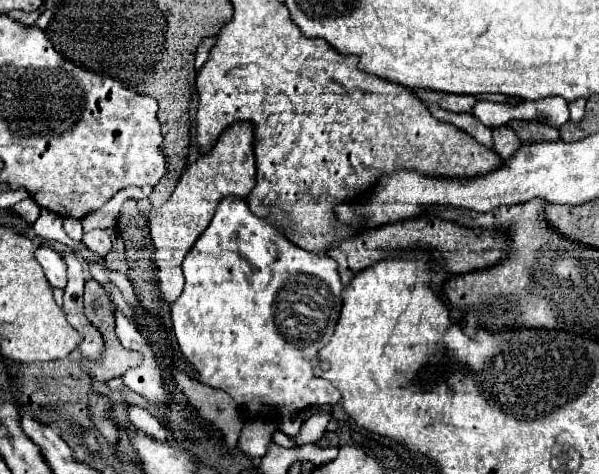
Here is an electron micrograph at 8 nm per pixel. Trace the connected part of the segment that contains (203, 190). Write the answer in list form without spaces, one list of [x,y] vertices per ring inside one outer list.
[[[248,123],[232,125],[232,127],[228,127],[228,131],[224,131],[220,135],[220,139],[212,147],[212,151],[208,151],[208,155],[200,155],[198,161],[192,163],[182,173],[174,193],[160,209],[151,209],[148,196],[142,192],[142,189],[130,186],[118,191],[108,203],[102,205],[102,209],[96,209],[94,213],[86,215],[82,219],[82,227],[84,227],[84,231],[94,229],[94,227],[110,229],[116,225],[120,205],[126,199],[140,200],[148,212],[148,229],[150,229],[150,237],[154,243],[154,261],[158,267],[158,289],[166,303],[174,303],[180,297],[182,287],[184,287],[182,261],[184,261],[186,253],[192,249],[194,241],[210,225],[218,203],[228,195],[236,195],[236,197],[244,199],[254,189],[254,183],[256,183],[256,175],[254,175],[252,127]]]

